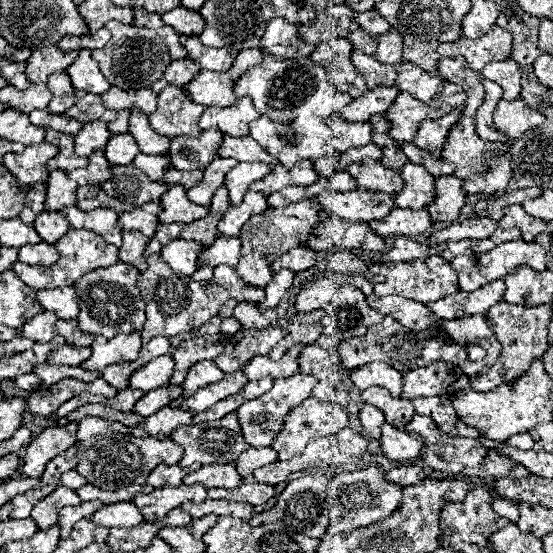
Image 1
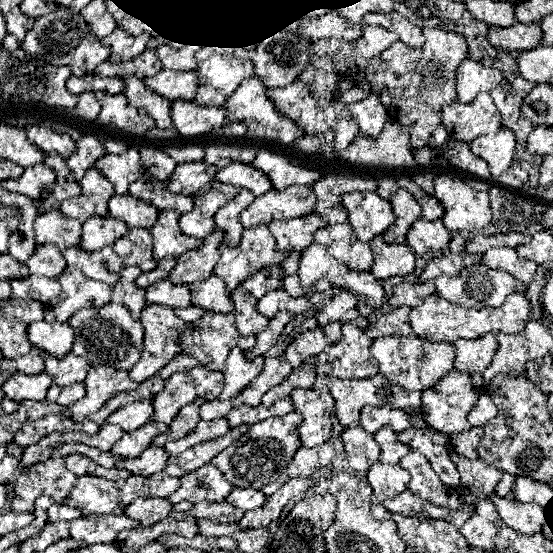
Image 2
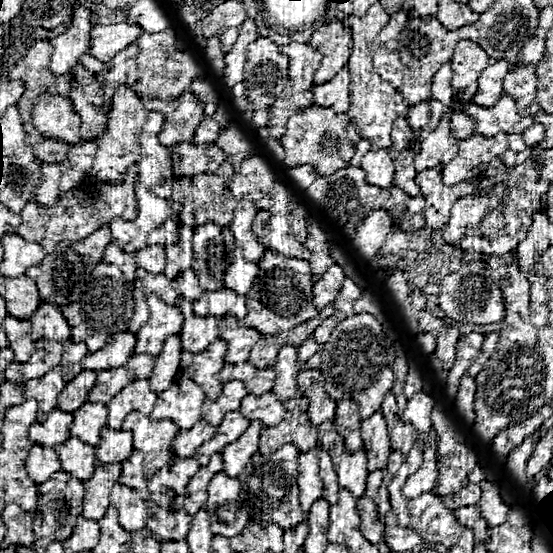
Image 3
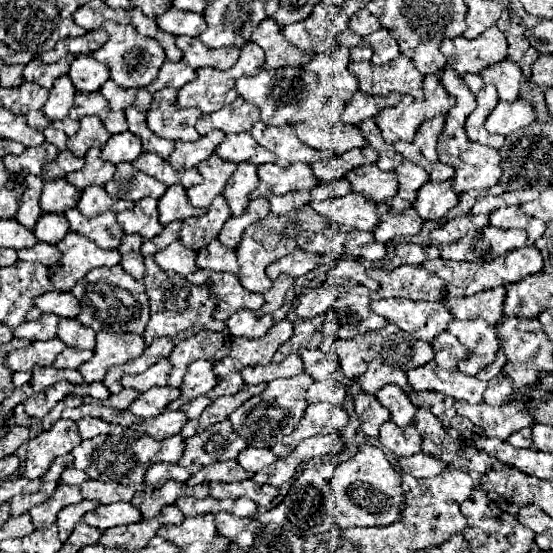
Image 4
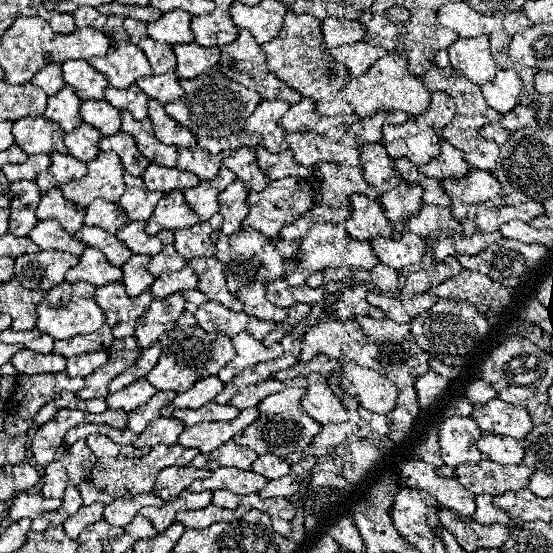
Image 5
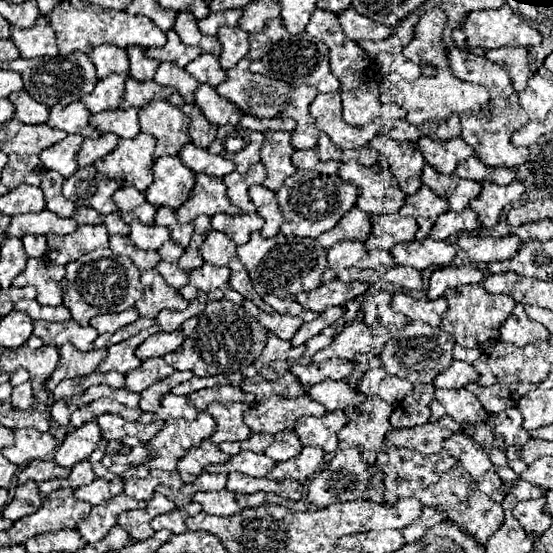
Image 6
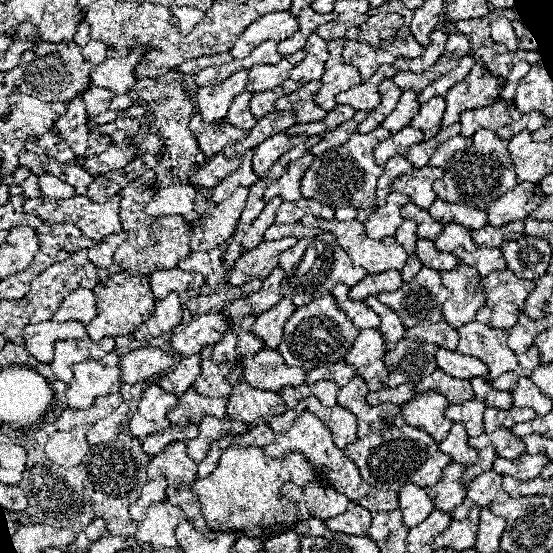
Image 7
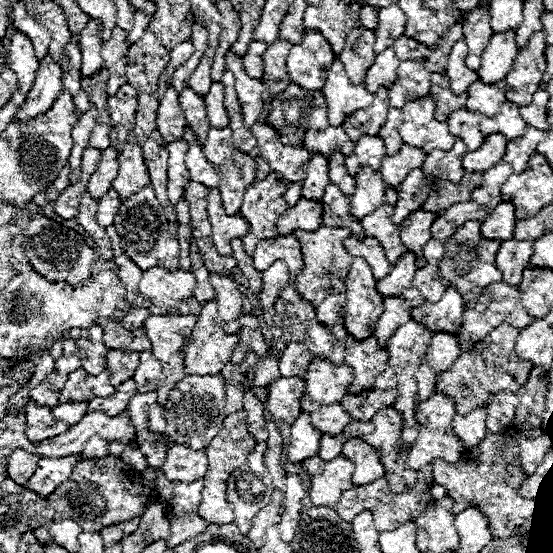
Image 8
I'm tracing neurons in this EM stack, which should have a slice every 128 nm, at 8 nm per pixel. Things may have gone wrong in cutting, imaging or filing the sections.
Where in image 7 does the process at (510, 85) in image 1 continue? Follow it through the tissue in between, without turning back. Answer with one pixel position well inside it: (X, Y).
(157, 529)

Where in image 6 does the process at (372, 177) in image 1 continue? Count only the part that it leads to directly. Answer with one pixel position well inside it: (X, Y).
(388, 230)

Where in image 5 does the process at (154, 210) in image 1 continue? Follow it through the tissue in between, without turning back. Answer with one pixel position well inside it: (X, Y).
(134, 235)

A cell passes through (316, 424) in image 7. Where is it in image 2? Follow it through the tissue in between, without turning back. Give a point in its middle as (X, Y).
(315, 99)

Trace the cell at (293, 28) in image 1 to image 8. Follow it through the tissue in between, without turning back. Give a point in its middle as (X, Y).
(499, 304)

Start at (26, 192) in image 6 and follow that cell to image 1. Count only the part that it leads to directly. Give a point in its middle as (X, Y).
(0, 196)

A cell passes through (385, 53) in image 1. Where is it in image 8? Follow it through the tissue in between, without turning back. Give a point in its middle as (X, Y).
(471, 430)

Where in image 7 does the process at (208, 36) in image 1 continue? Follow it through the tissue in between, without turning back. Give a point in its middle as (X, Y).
(445, 495)

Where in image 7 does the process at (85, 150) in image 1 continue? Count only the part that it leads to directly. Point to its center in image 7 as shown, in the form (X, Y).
(522, 334)

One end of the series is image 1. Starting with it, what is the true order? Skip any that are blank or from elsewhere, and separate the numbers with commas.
1, 4, 2, 8, 5, 3, 6, 7

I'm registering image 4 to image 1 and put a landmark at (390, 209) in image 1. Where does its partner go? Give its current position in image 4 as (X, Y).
(390, 209)

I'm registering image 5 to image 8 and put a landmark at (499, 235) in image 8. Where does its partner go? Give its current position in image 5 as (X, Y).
(181, 81)

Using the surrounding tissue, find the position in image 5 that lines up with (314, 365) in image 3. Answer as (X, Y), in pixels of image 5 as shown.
(180, 313)

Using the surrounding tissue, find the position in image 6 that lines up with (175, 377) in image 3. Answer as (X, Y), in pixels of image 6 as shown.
(199, 173)

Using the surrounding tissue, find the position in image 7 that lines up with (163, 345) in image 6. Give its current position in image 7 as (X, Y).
(391, 148)

